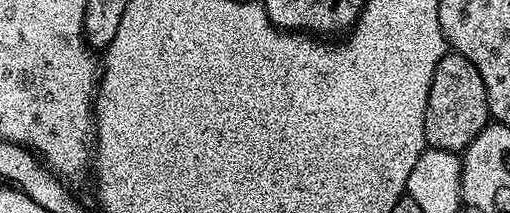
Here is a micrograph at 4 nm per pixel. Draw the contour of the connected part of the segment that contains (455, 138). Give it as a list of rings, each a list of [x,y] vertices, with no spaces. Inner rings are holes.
[[[450,51],[435,66],[435,75],[428,95],[428,110],[424,115],[424,140],[428,148],[447,150],[458,154],[490,123],[487,90],[479,70],[458,52]]]

